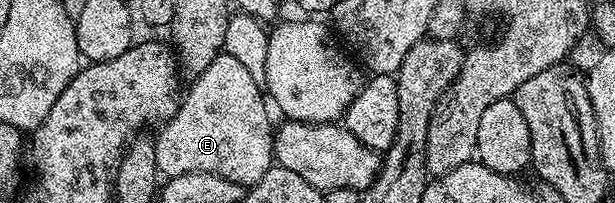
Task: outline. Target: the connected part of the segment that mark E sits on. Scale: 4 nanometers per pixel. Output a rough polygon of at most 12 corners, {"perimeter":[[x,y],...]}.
{"perimeter":[[227,54],[155,133],[157,173],[257,184],[274,166],[262,85]]}

